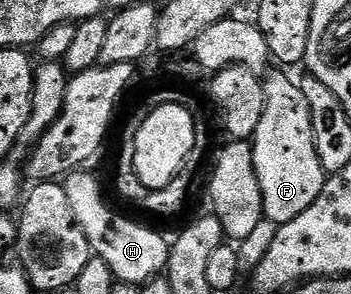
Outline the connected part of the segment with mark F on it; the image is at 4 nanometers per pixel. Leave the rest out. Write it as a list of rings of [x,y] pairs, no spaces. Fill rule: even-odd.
[[[270,72],[264,78],[265,110],[263,119],[259,119],[259,131],[255,131],[251,144],[263,195],[264,220],[274,221],[280,227],[303,215],[303,211],[307,211],[307,207],[319,199],[319,191],[323,191],[327,174],[319,163],[319,151],[315,151],[307,95],[303,95],[296,80],[292,81],[285,74],[288,72],[277,72],[281,73]]]

